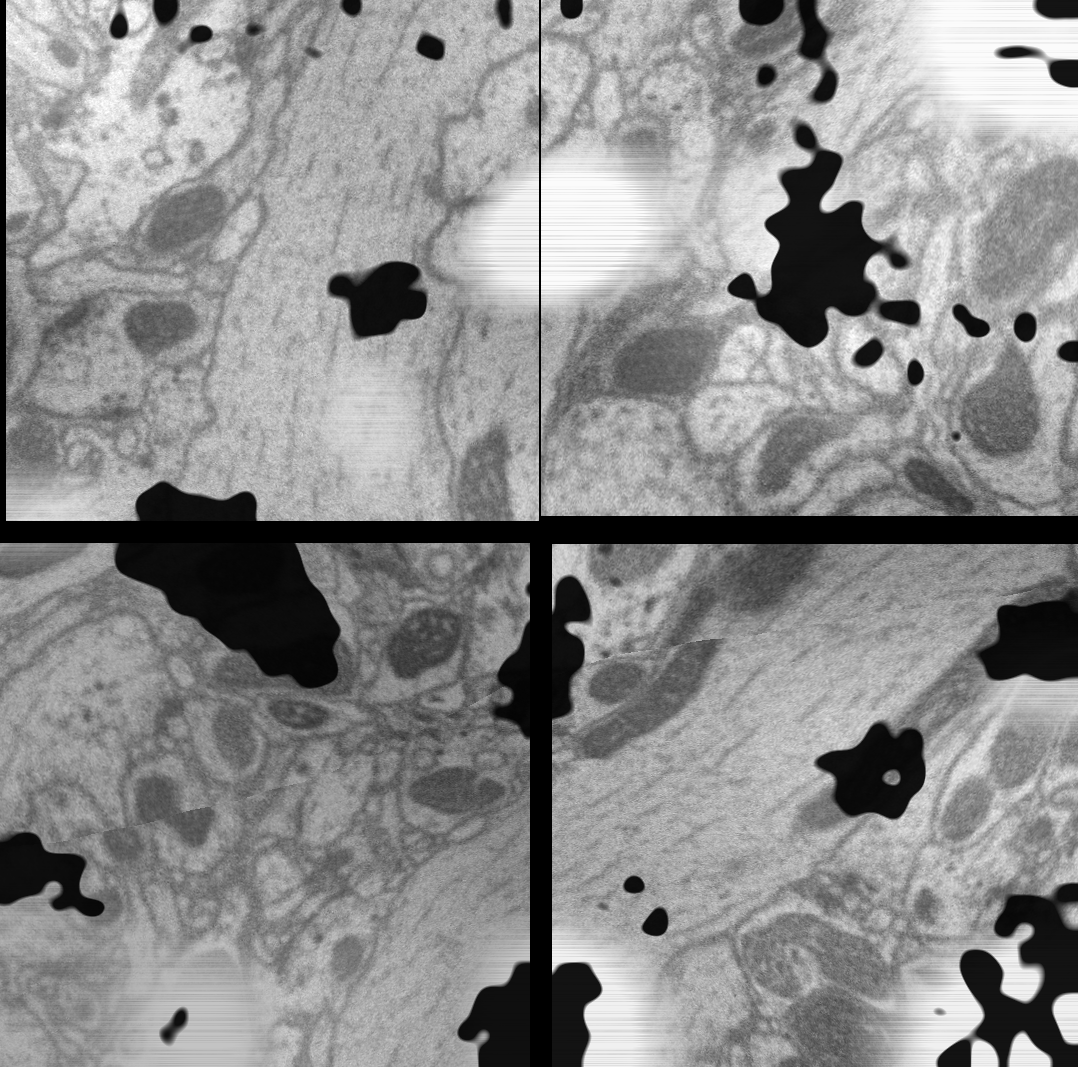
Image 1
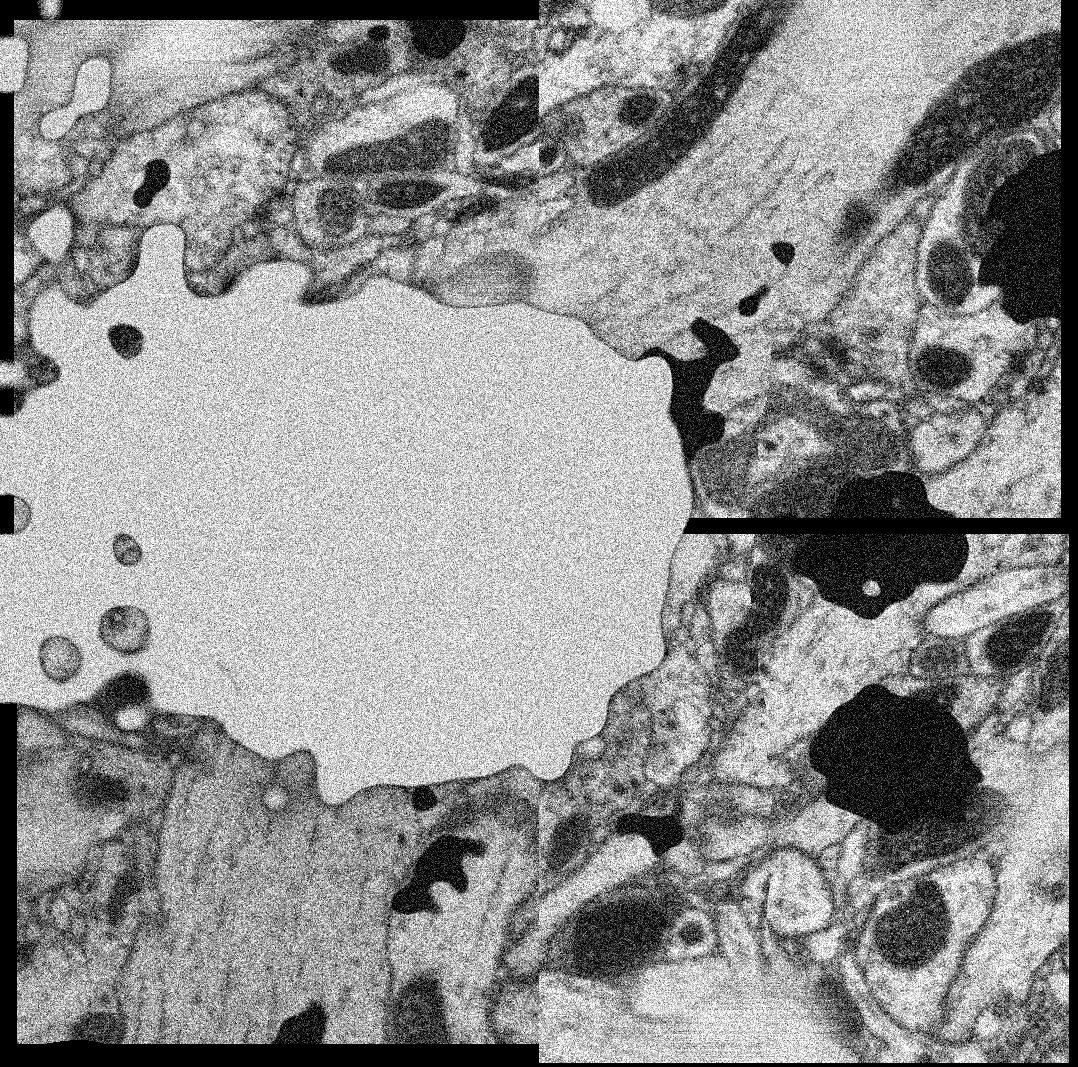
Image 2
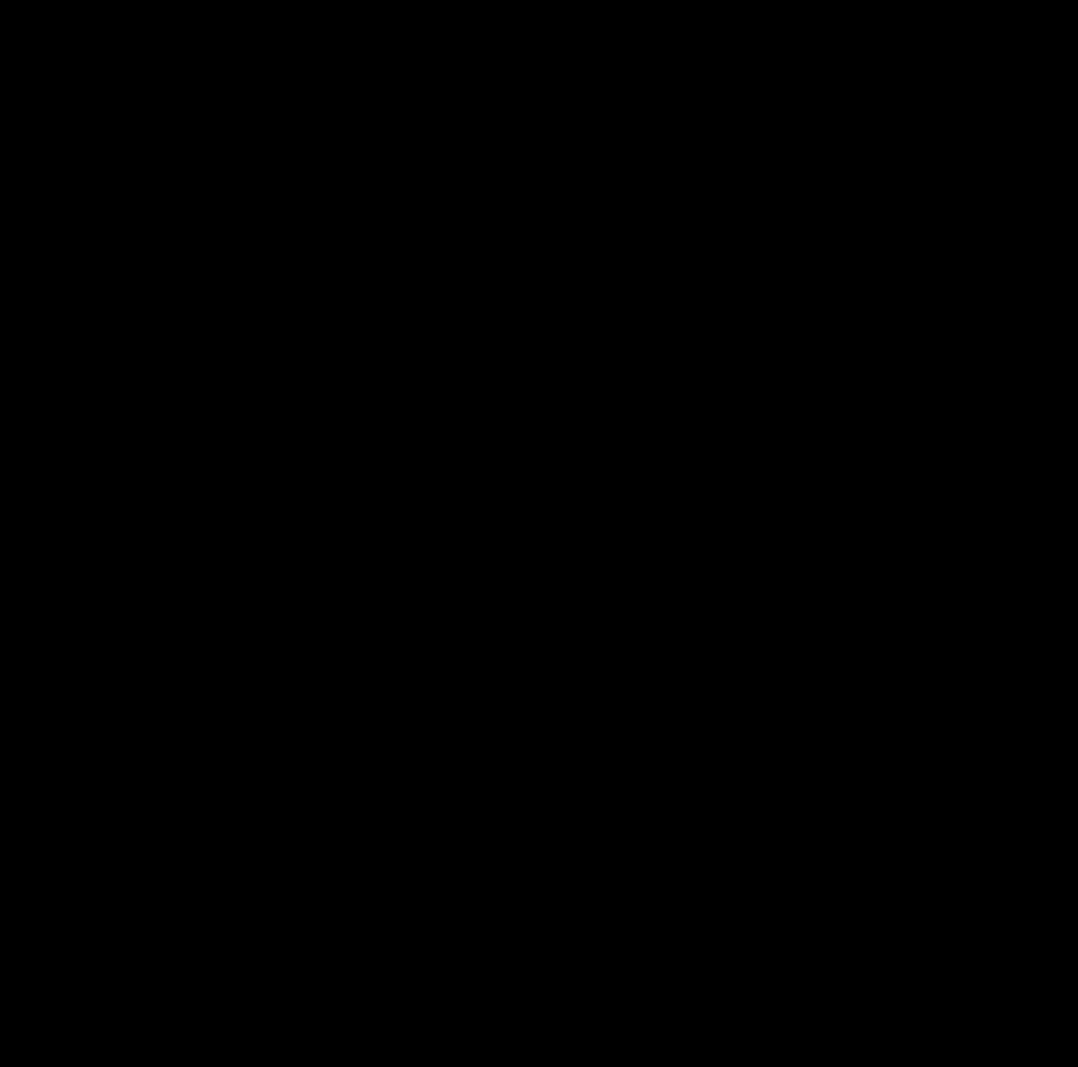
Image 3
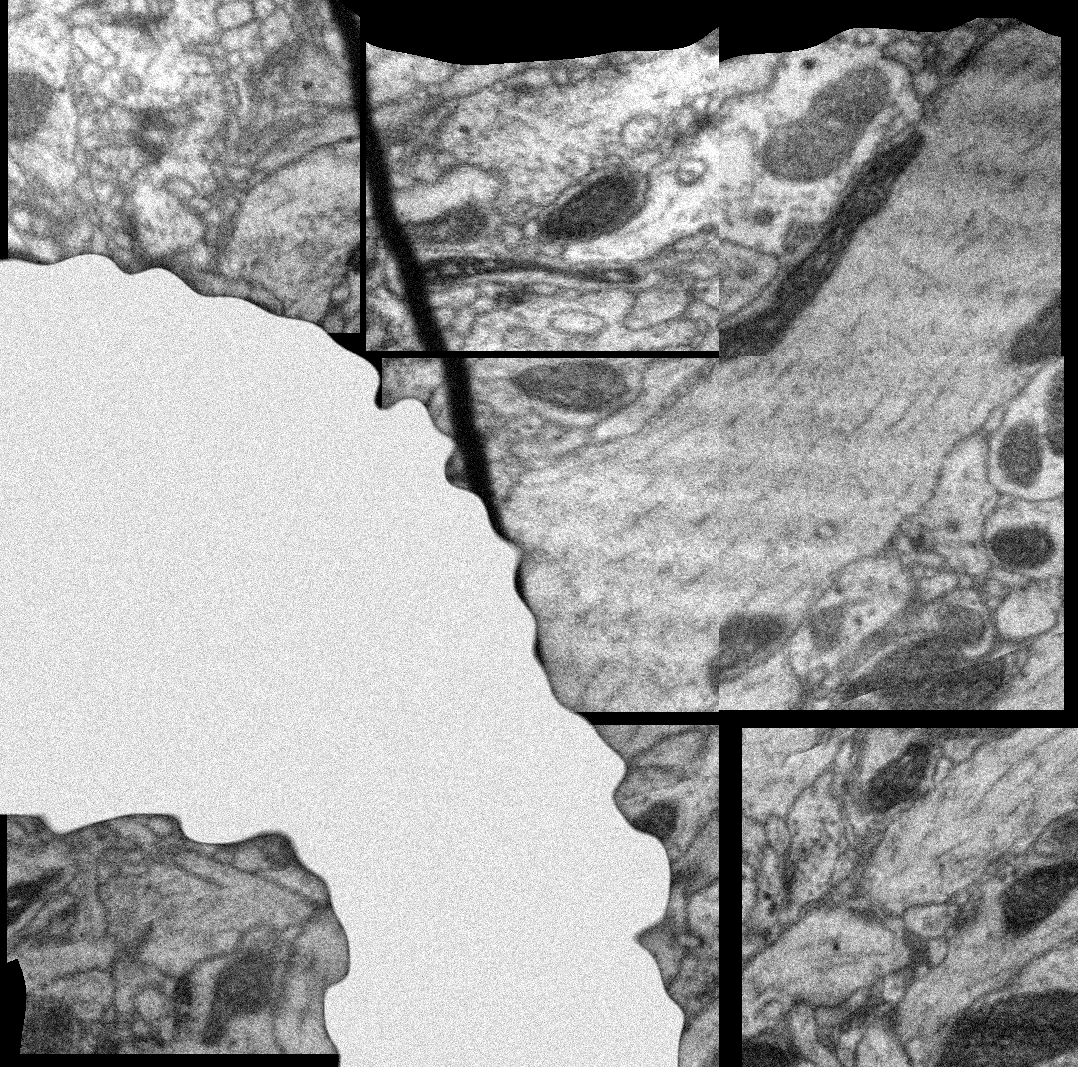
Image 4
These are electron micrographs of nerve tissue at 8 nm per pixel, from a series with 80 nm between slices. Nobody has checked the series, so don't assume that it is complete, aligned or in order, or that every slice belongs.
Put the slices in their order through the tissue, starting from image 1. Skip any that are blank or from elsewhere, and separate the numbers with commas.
1, 2, 4

